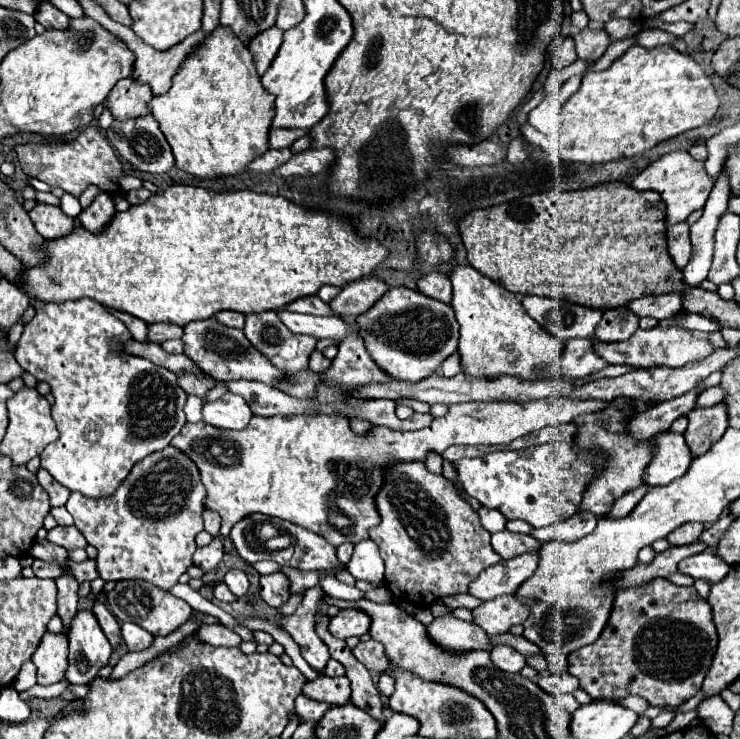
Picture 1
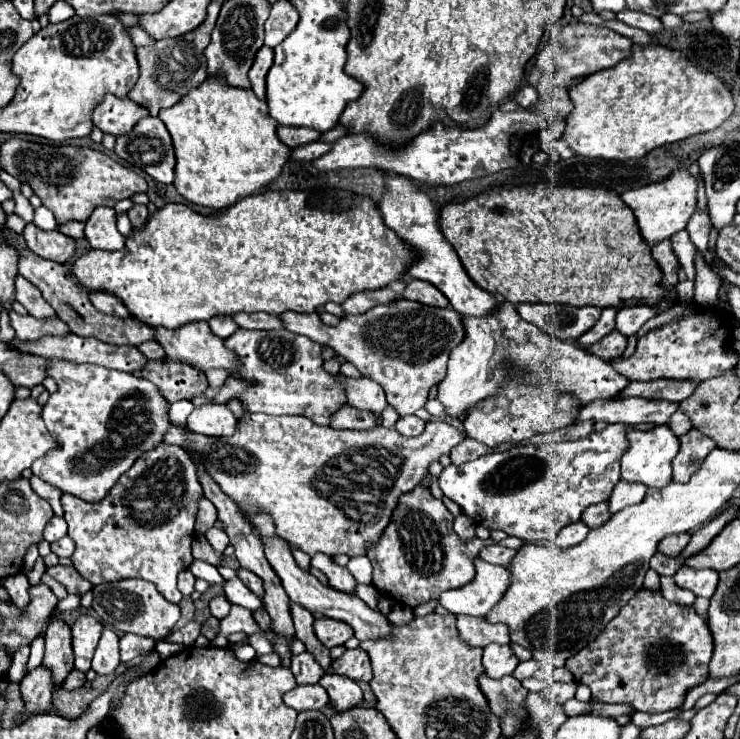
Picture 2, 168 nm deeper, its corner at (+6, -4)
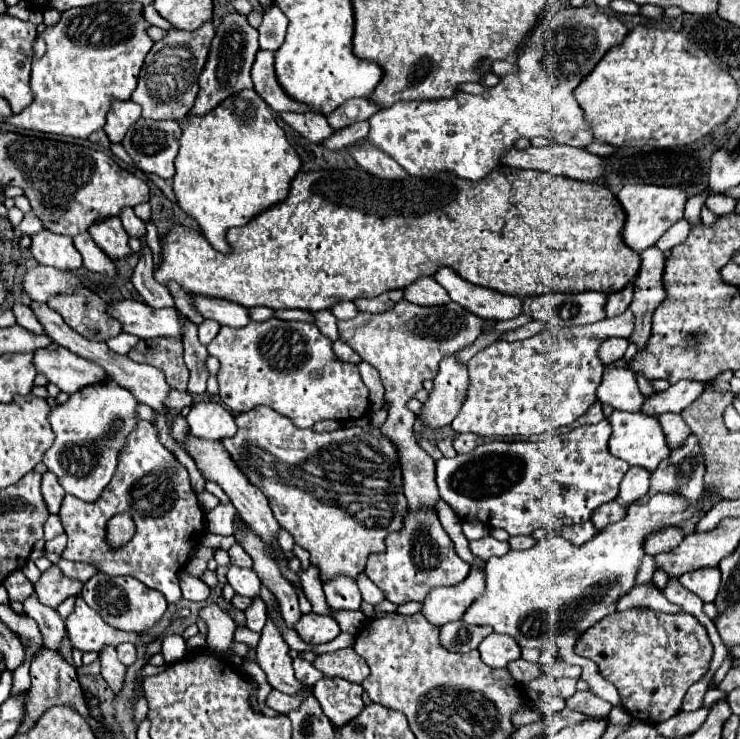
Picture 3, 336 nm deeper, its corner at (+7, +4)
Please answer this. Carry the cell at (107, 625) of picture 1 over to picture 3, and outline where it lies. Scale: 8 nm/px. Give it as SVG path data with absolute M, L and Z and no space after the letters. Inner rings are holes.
M105 645L99 653L101 659L101 675L103 679L109 683L109 687L117 693L123 685L123 673L125 673L125 665L121 665L121 661L117 659L117 649L113 645Z

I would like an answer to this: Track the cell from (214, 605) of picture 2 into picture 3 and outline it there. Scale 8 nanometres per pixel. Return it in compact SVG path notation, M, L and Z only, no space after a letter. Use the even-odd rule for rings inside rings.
M217 603L205 605L199 611L199 615L207 623L207 627L209 627L207 647L209 649L229 649L231 643L233 643L235 621L223 609L219 609Z

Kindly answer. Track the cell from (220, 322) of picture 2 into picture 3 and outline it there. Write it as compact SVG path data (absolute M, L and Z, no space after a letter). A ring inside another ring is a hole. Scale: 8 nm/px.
M205 319L205 321L199 325L199 341L201 341L203 345L207 345L207 343L219 333L219 329L221 329L221 325L219 325L217 321Z

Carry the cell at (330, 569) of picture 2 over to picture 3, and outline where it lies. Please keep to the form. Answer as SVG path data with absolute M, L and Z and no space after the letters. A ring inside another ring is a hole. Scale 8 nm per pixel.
M349 575L333 577L323 584L323 591L331 609L359 609L361 605L361 591Z

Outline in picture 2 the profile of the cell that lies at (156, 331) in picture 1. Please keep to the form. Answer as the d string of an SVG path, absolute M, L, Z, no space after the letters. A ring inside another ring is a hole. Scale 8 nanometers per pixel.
M24 249L24 251L20 251L18 273L40 289L42 297L52 305L56 315L62 317L62 321L66 321L66 325L70 325L70 331L74 335L98 337L98 341L106 341L110 345L140 345L144 341L154 339L154 329L134 317L118 319L118 317L110 317L106 313L98 313L98 309L94 309L94 305L90 305L88 291L82 289L82 285L78 285L78 281L74 281L74 277L70 275L66 265L58 265L56 261L42 259L42 257L34 255L30 249Z

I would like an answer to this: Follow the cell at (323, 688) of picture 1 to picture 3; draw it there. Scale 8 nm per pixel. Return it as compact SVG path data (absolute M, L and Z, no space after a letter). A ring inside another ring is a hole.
M303 687L299 693L287 695L287 693L283 693L283 691L273 689L273 691L269 693L269 697L267 697L267 705L269 705L271 709L275 709L277 713L289 713L289 711L295 711L295 709L303 703L303 699L309 695L309 691L311 691L311 687Z

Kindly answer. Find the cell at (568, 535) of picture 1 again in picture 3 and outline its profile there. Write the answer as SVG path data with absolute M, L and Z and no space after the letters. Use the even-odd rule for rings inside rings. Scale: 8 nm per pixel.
M591 521L579 523L579 525L565 525L563 527L563 537L575 545L581 545L585 541L589 541L593 535L597 533L597 529L593 527Z

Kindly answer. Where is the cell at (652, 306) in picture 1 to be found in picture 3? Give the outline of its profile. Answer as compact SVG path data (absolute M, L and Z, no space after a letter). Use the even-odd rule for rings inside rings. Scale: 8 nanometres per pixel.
M631 309L621 313L615 319L603 319L593 325L573 325L559 327L547 325L547 329L535 337L523 341L505 341L499 339L479 351L469 361L469 393L463 403L459 415L453 419L451 427L457 433L475 433L483 437L515 437L515 435L533 435L559 429L563 425L571 425L577 417L581 417L595 401L595 389L601 381L603 363L597 357L599 341L607 337L629 337L635 327L635 317Z

